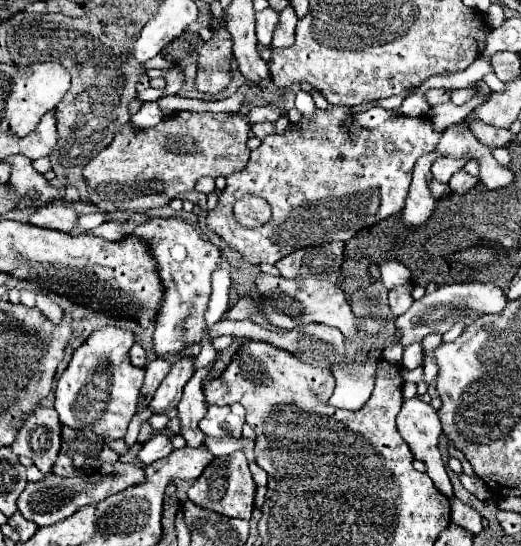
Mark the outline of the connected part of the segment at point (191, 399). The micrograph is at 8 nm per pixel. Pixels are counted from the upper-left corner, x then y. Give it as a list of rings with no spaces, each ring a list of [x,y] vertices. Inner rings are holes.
[[[202,368],[196,370],[194,376],[188,380],[188,384],[184,386],[184,394],[182,400],[178,404],[178,420],[180,420],[180,436],[186,440],[186,446],[190,448],[198,448],[204,446],[204,434],[198,428],[198,422],[206,416],[206,406],[204,406],[204,392],[202,392],[202,384],[206,380],[206,376],[210,374],[210,368]]]

